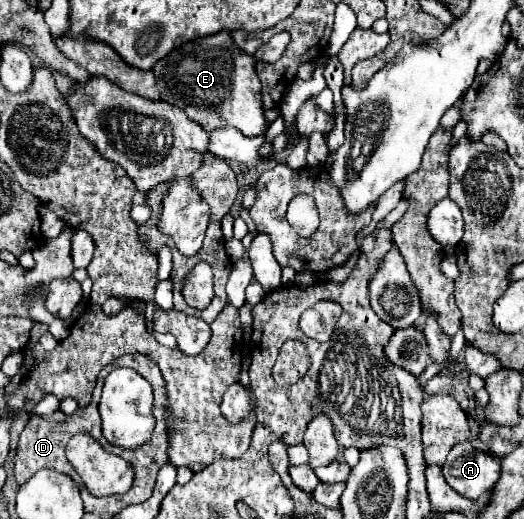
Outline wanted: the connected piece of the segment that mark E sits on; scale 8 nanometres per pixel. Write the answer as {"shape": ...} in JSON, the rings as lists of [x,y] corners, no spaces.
{"shape":[[[223,30],[175,48],[153,66],[153,74],[161,98],[181,108],[203,130],[233,126],[249,138],[265,134],[267,122],[261,112],[261,84],[255,74],[255,58],[237,50],[229,32]]]}

